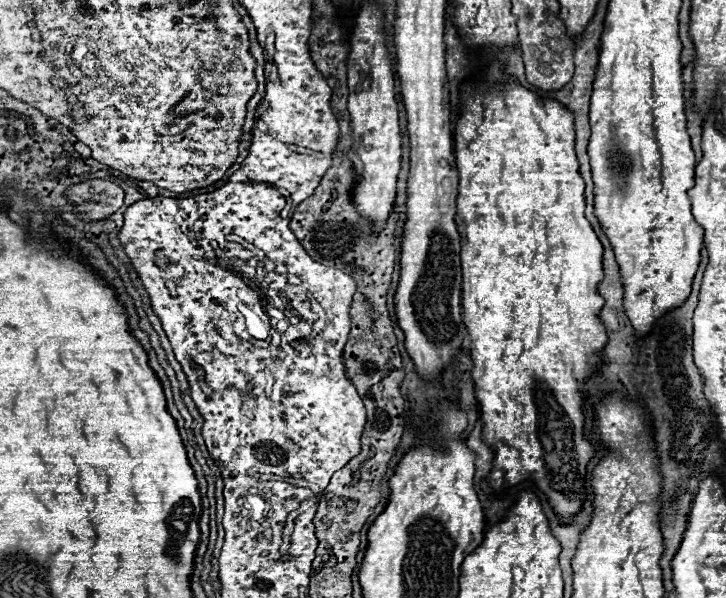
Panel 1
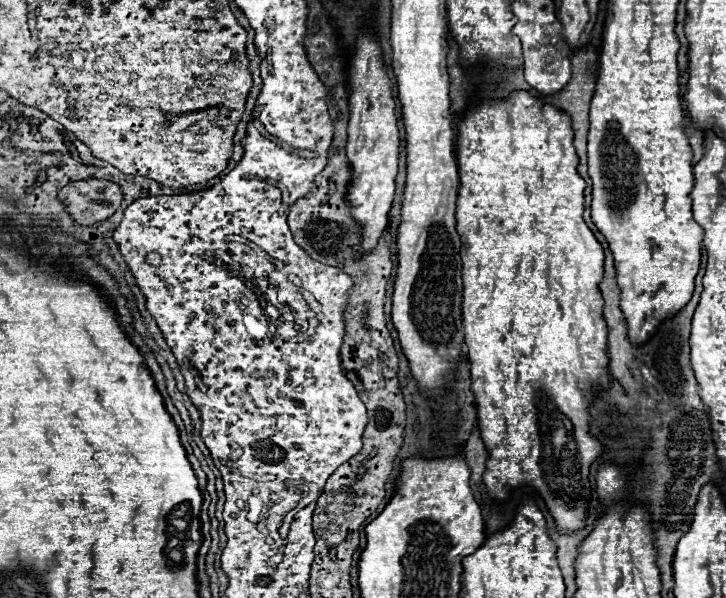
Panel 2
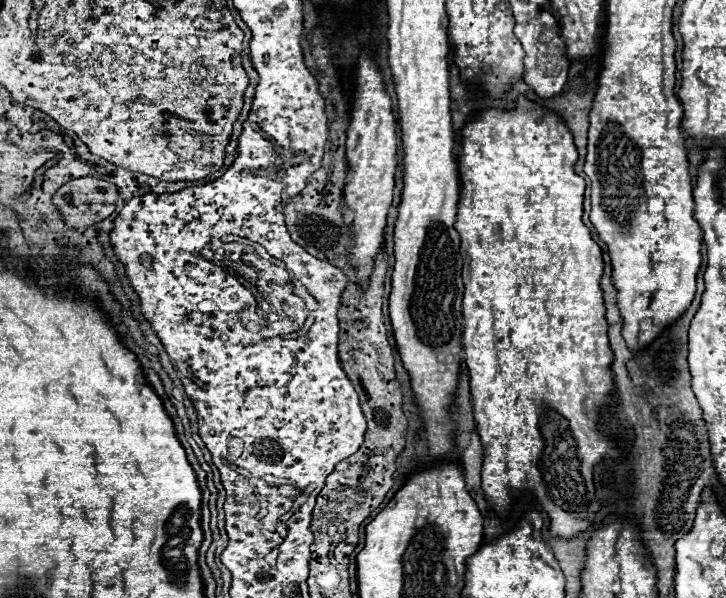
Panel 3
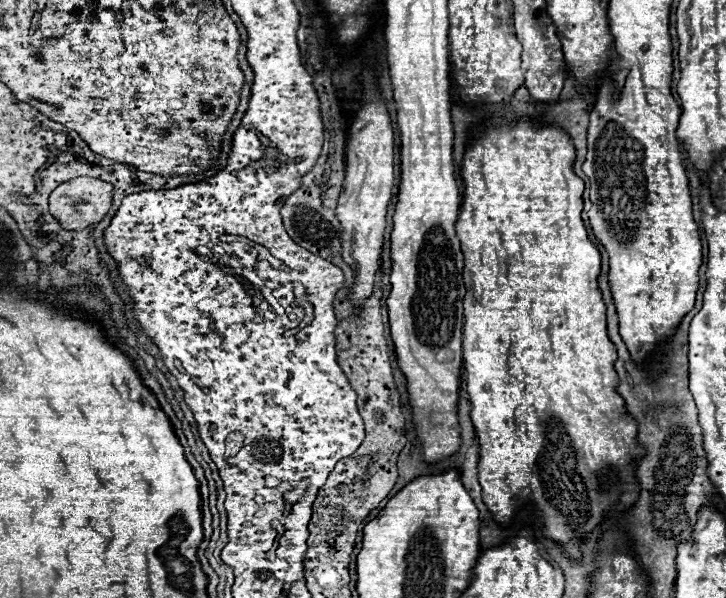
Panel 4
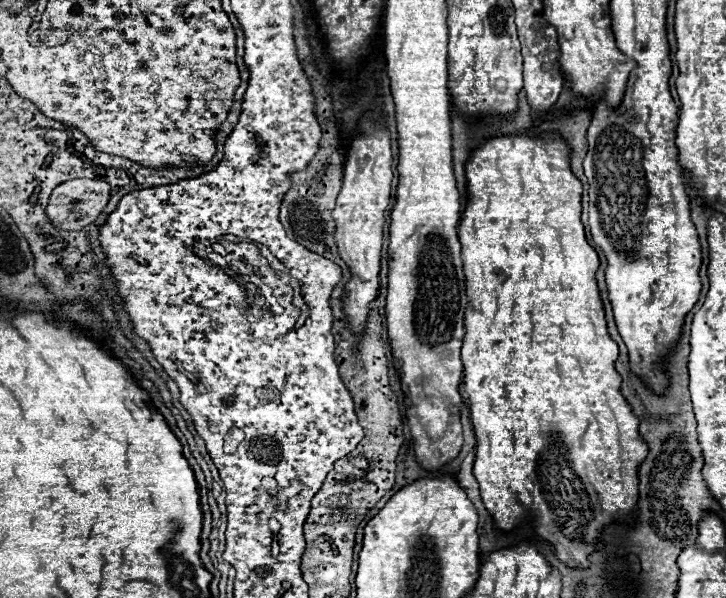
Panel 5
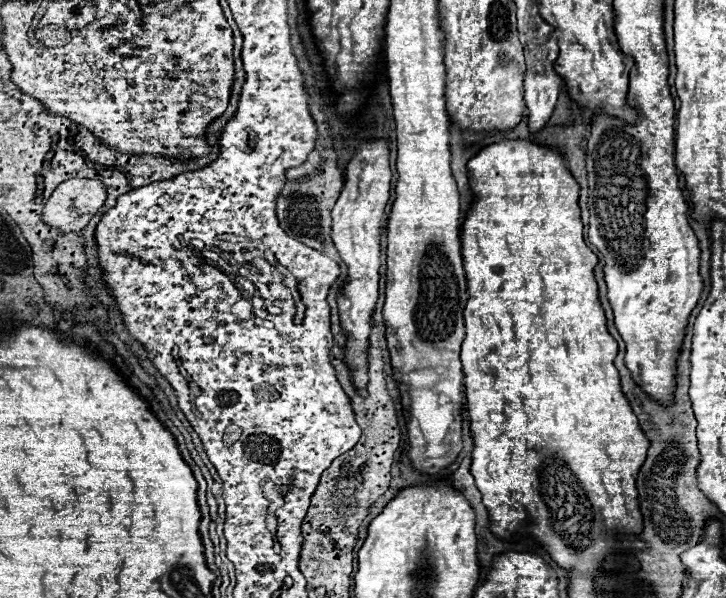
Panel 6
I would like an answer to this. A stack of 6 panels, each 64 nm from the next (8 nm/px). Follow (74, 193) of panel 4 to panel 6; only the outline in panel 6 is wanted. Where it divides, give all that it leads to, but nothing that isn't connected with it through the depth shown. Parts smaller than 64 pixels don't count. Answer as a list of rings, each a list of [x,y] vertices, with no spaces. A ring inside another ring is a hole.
[[[90,178],[62,182],[48,198],[42,220],[62,234],[80,232],[106,200],[106,188]]]

